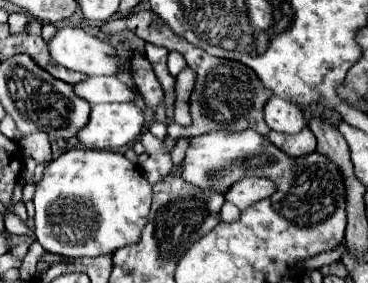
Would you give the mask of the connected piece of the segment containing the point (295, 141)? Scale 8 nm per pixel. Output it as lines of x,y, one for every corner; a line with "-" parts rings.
305,126
299,134
275,134
271,132
267,136
277,148
281,148
283,152
291,154
291,156
303,156
303,154
309,154
315,150
317,142
315,142
315,136
311,134
311,130

